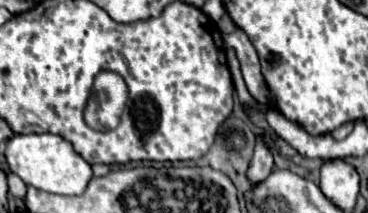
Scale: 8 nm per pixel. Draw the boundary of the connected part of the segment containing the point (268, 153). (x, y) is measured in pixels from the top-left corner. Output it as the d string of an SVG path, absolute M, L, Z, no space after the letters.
M260 134L260 136L256 136L256 152L254 152L254 158L252 158L252 164L248 170L250 182L254 184L254 182L264 180L272 172L272 166L274 166L272 150L268 148L264 134Z

